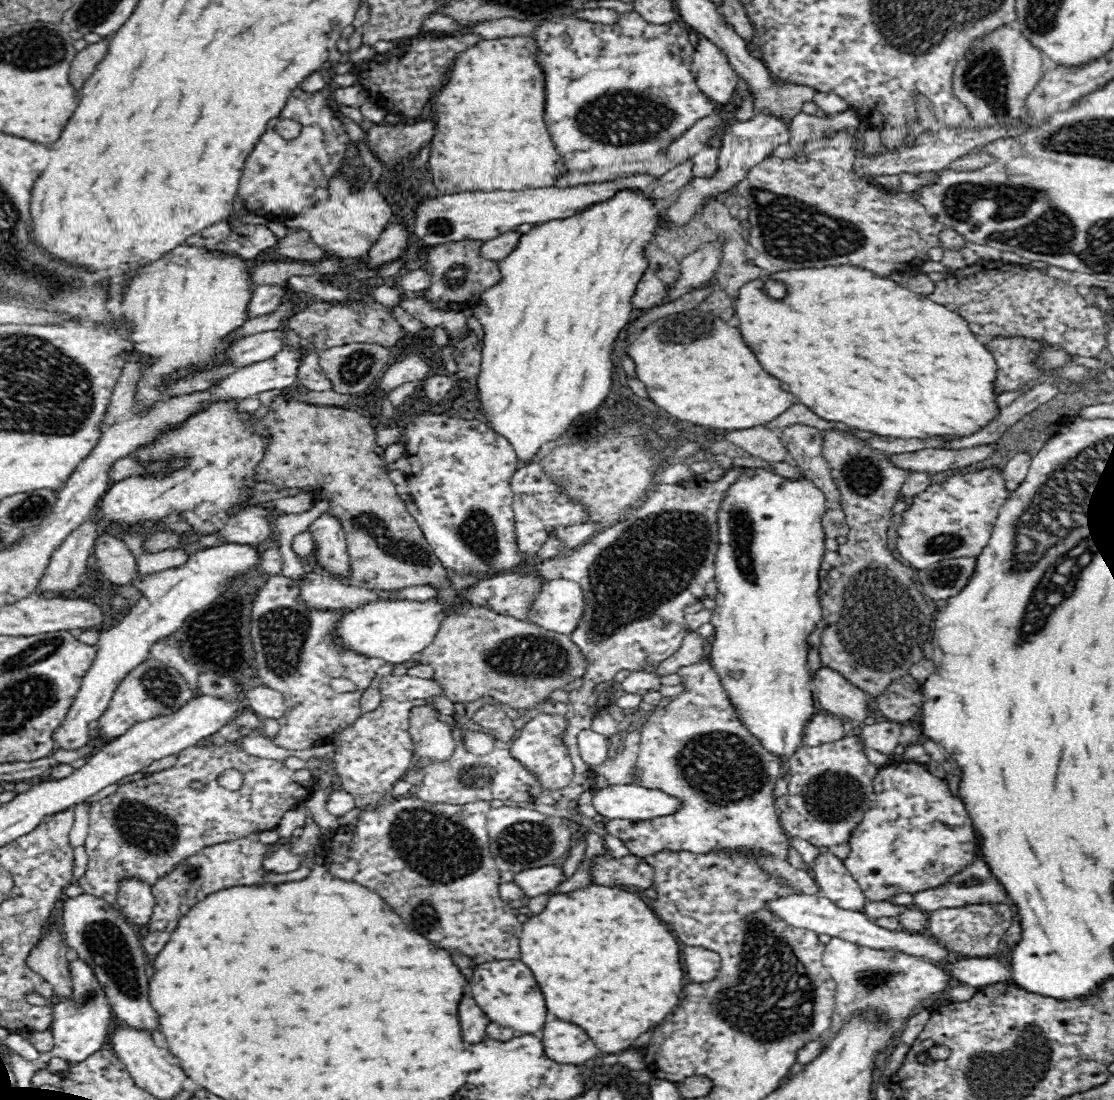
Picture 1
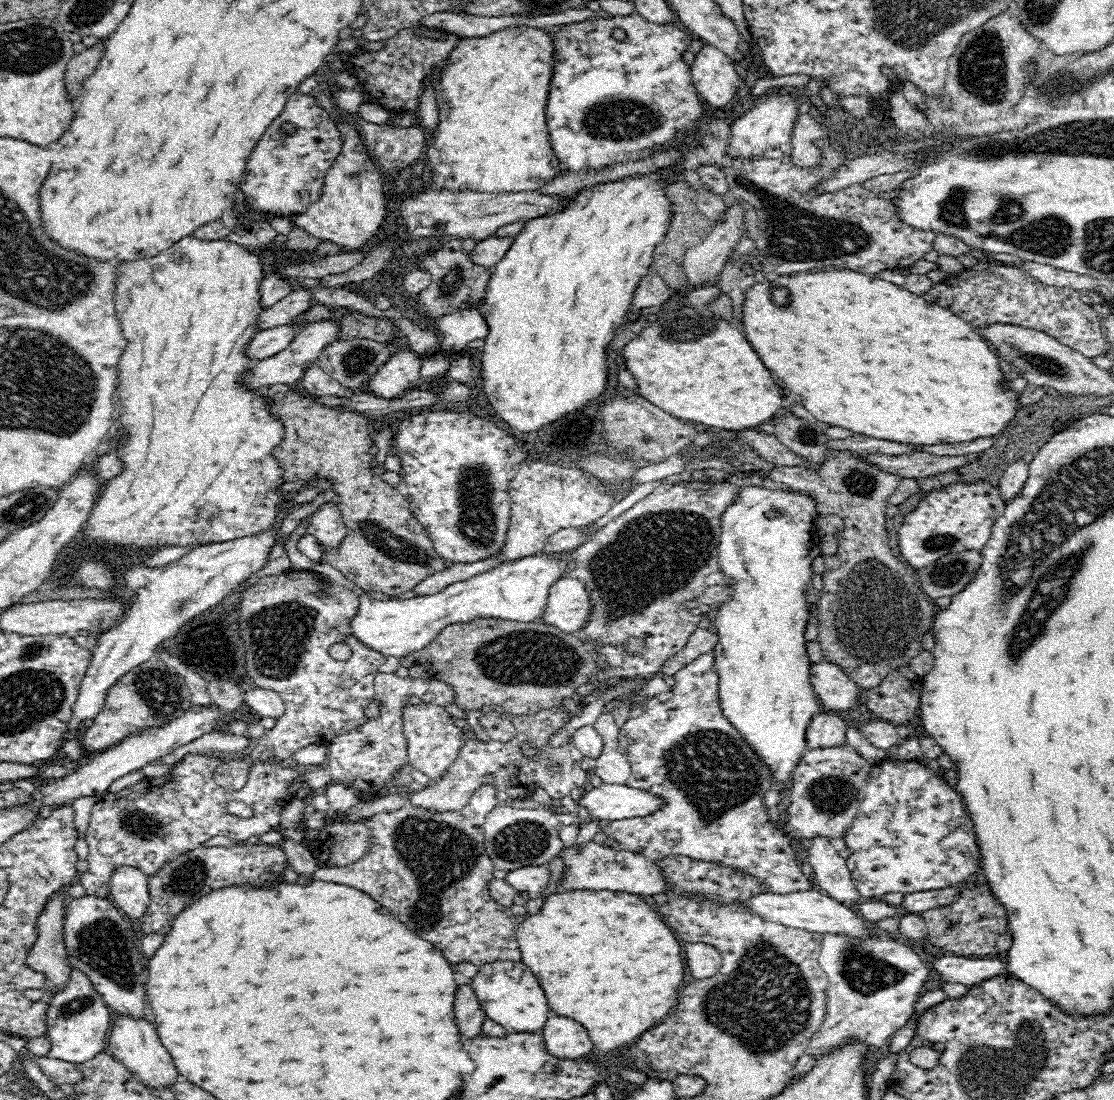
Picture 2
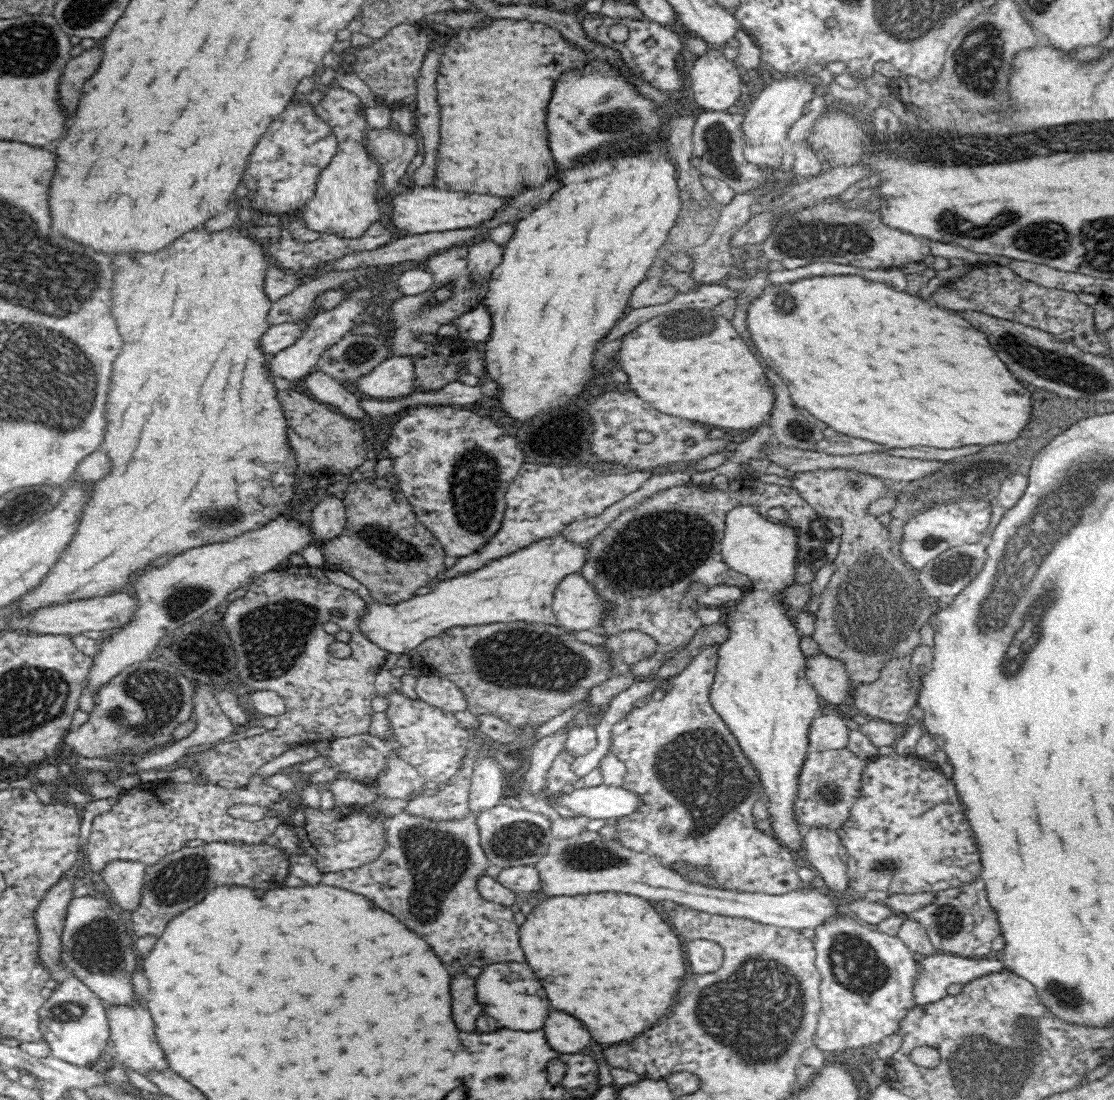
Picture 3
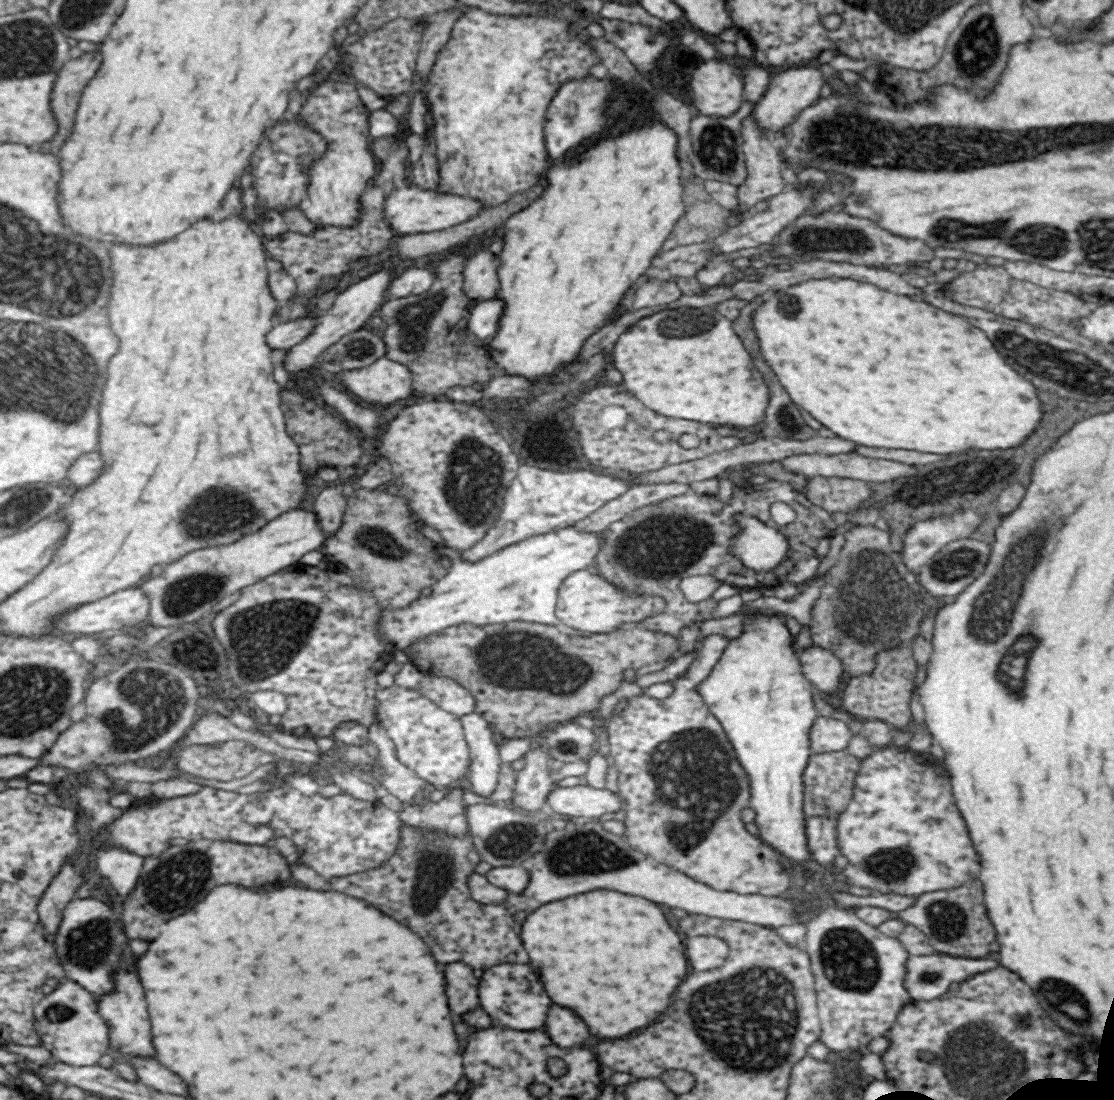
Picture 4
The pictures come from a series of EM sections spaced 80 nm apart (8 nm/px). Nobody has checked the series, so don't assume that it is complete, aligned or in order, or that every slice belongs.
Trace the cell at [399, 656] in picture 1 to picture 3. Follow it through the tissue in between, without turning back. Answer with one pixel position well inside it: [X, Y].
[520, 587]

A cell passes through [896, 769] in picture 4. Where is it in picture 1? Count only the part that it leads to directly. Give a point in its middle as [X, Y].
[917, 835]

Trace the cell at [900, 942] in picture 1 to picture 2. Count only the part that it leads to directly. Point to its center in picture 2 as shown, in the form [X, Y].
[810, 911]

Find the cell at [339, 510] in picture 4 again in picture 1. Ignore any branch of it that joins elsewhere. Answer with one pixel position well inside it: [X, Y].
[331, 555]

